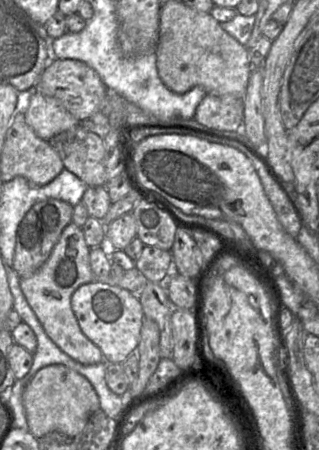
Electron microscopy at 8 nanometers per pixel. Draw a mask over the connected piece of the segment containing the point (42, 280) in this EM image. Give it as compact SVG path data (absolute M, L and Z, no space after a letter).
M71 222L62 231L46 262L31 277L20 278L21 290L48 337L64 353L83 365L101 363L104 361L104 356L101 350L83 334L72 311L71 297L75 290L83 284L99 281L139 295L148 281L136 268L125 271L122 278L111 278L109 273L107 279L96 280L90 267L90 250L85 242L82 228Z

